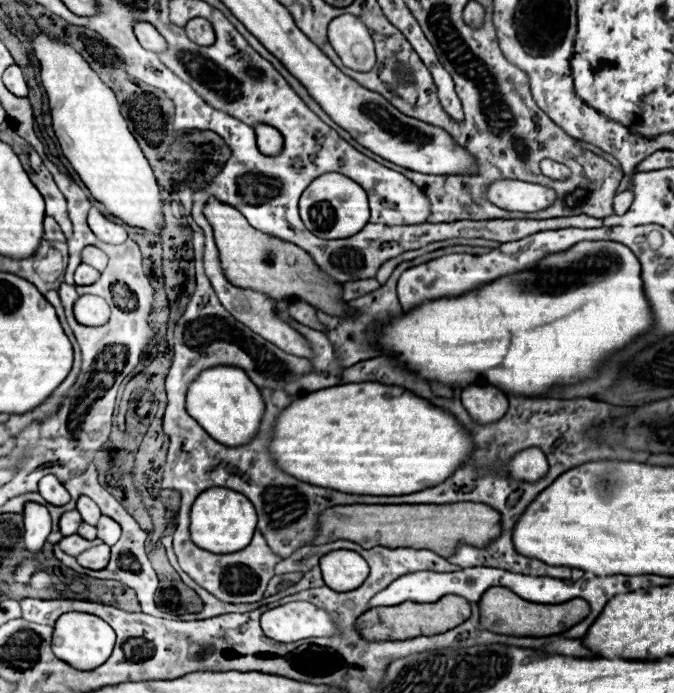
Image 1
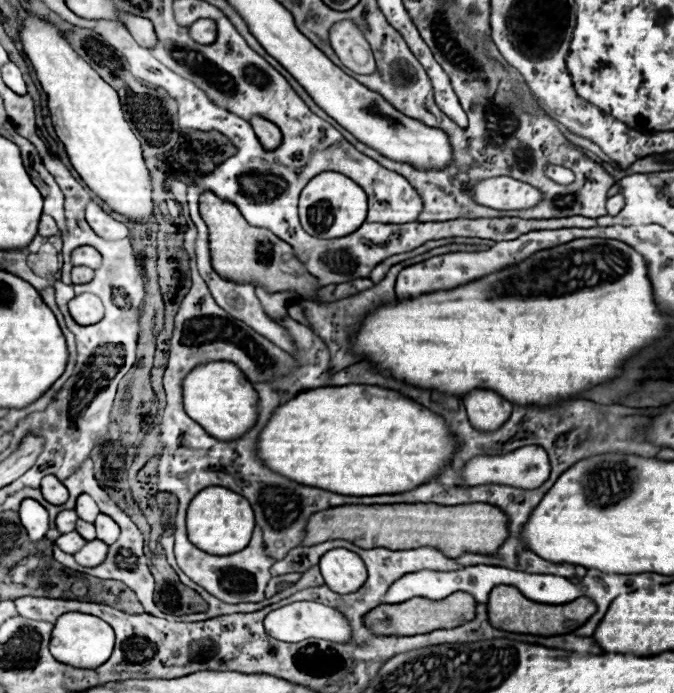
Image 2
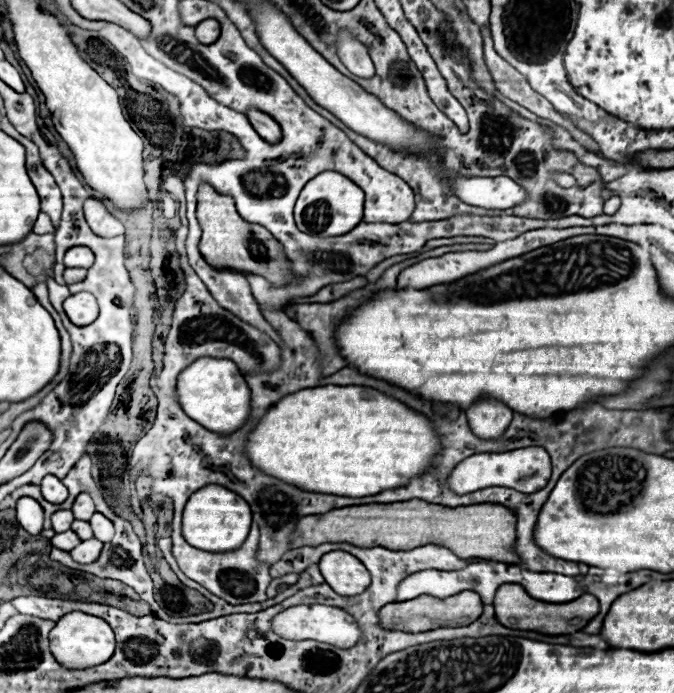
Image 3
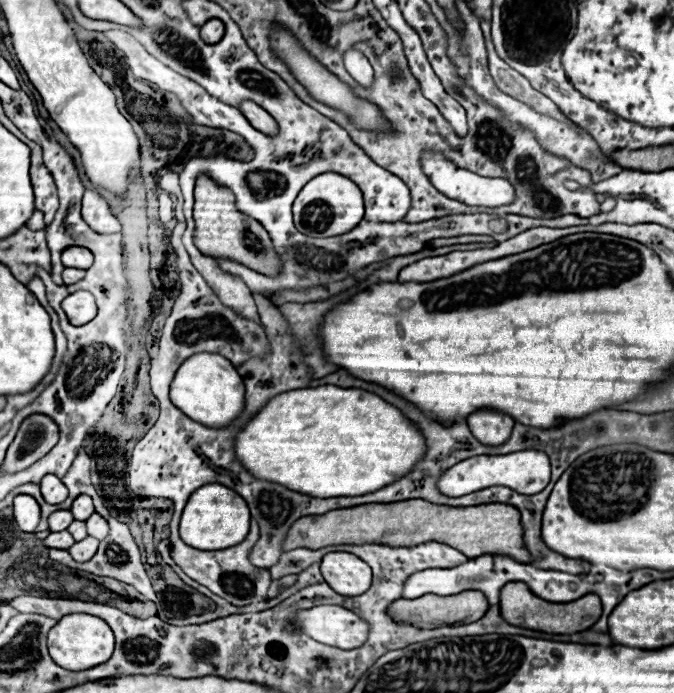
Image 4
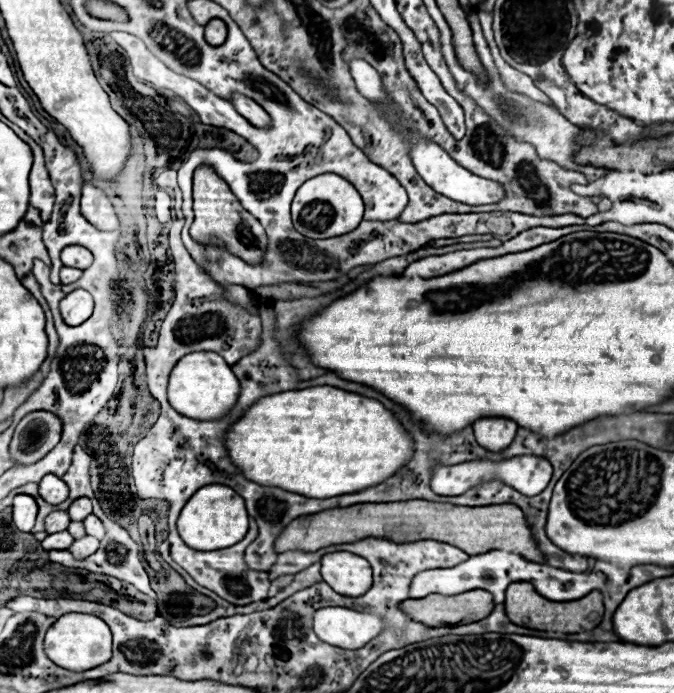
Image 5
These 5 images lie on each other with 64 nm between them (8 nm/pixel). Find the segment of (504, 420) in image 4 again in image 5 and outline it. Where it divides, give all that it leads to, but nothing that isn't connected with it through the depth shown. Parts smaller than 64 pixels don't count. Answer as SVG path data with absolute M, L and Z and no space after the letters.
M482 418L472 424L476 440L482 448L488 448L490 452L500 452L512 444L518 424L506 418Z

